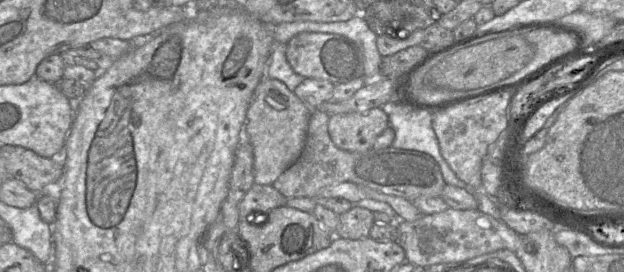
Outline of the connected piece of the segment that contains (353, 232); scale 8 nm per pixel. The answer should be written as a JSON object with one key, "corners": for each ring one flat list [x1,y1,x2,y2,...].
{"corners":[[353,205,347,212,339,215,335,236,351,240,366,238,369,237,373,225,373,212]]}

